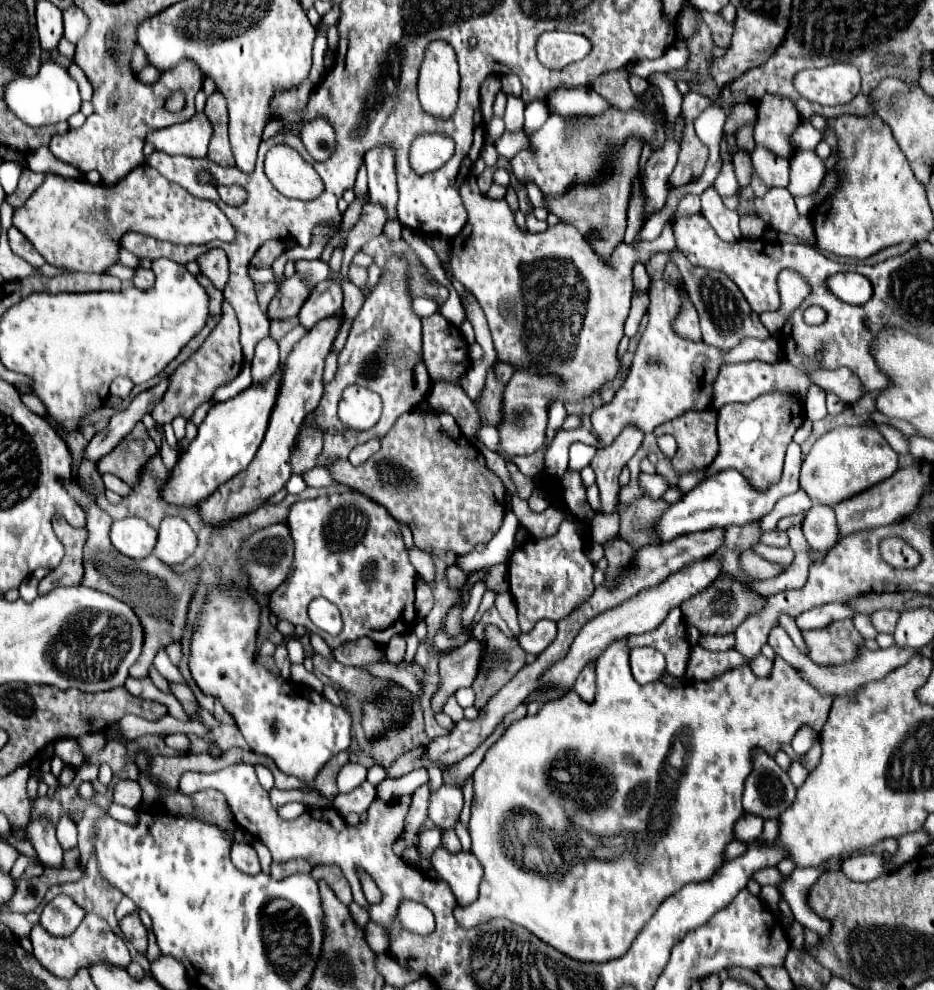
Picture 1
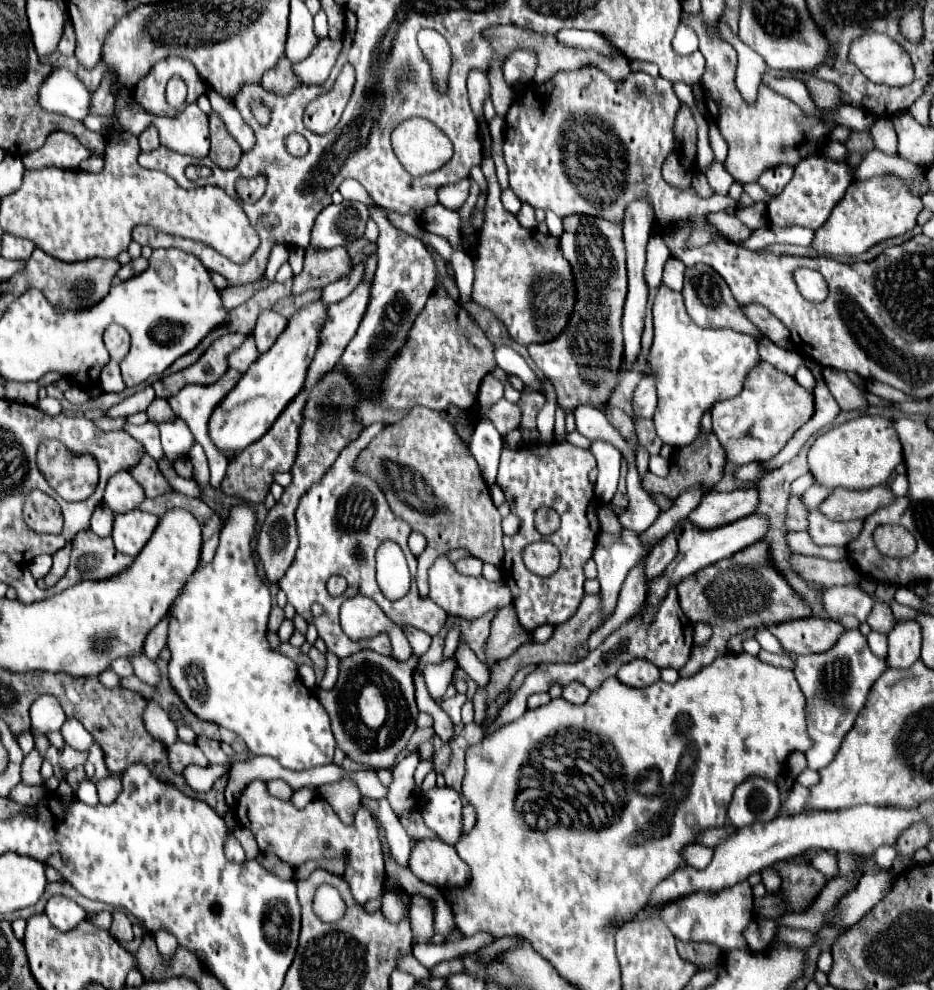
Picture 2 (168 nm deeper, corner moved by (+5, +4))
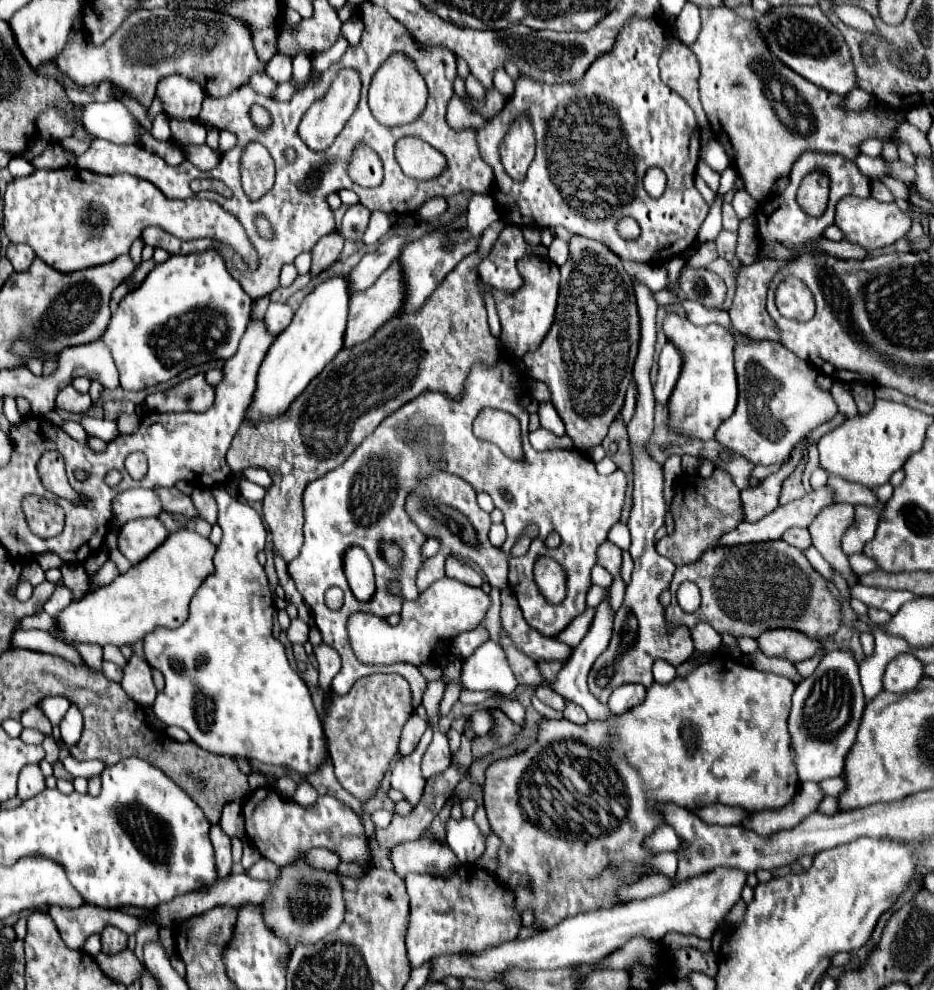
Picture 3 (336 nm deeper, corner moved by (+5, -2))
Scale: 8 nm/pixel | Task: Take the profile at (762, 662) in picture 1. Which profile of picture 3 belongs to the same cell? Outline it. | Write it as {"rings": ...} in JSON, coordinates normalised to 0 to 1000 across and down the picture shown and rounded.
{"rings":[[[881,653],[881,655],[879,655],[879,657],[877,657],[873,663],[870,663],[870,665],[866,665],[866,667],[860,667],[860,669],[853,669],[853,671],[851,671],[851,673],[853,673],[853,679],[855,679],[860,685],[868,683],[868,681],[870,681],[870,677],[875,675],[877,667],[879,667],[879,665],[881,665],[885,659],[888,659],[888,657]]]}

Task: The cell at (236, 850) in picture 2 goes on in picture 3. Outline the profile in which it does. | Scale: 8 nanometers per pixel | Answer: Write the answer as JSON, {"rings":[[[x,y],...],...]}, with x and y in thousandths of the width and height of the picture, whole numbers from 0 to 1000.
{"rings":[[[234,832],[226,834],[224,840],[228,859],[230,859],[230,877],[234,881],[234,887],[241,887],[247,883],[247,846],[234,836]]]}

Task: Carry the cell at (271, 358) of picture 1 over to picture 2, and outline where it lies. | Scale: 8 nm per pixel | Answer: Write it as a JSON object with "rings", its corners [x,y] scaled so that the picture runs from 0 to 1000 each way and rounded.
{"rings":[[[284,313],[277,317],[275,329],[271,333],[277,358],[284,358],[290,352],[290,347],[294,347],[294,343],[305,333],[305,329],[307,329],[307,323],[292,313]]]}

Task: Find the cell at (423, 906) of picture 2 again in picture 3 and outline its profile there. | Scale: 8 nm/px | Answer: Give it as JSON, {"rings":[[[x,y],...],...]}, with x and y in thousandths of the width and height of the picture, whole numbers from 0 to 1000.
{"rings":[[[491,873],[479,887],[436,883],[434,893],[440,907],[440,933],[436,943],[436,968],[440,978],[472,964],[506,964],[551,949],[560,937],[558,923],[551,917],[551,903],[528,883],[509,873]]]}

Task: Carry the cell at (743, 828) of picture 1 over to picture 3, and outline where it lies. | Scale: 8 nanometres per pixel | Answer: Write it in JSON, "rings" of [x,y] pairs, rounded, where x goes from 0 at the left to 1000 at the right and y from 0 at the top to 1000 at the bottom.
{"rings":[[[714,832],[703,834],[701,840],[688,848],[688,855],[693,859],[701,861],[701,863],[706,863],[706,861],[723,861],[727,857],[727,853],[729,853],[727,844],[723,844],[723,840],[718,840],[718,836]]]}

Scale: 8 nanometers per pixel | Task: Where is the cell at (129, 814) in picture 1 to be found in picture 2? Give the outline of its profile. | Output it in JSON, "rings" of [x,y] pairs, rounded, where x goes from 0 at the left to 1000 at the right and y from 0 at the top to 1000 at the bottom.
{"rings":[[[91,788],[85,794],[85,808],[91,810],[91,812],[95,812],[95,814],[104,814],[106,812],[106,804],[104,804],[102,794],[97,794],[97,788]]]}

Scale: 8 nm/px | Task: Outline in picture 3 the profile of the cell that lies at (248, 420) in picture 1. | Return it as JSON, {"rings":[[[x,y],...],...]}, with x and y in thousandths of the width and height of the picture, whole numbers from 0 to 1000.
{"rings":[[[359,279],[342,289],[322,305],[309,331],[305,331],[288,352],[275,380],[275,394],[262,416],[264,424],[288,424],[301,420],[307,410],[329,392],[329,388],[359,362],[367,352],[374,315],[374,281]]]}

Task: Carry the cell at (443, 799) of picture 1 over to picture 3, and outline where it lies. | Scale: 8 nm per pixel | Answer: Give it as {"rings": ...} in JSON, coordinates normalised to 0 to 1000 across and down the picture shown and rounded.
{"rings":[[[504,826],[496,828],[481,828],[479,830],[479,855],[487,861],[491,871],[509,873],[513,865],[519,861],[519,844],[511,836],[511,832]]]}

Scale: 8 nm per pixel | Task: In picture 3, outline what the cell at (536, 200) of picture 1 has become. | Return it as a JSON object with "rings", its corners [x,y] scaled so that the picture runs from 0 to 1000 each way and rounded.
{"rings":[[[594,240],[592,246],[588,248],[588,263],[590,263],[592,267],[601,269],[603,265],[607,265],[607,259],[609,259],[609,248],[607,248],[603,242]]]}

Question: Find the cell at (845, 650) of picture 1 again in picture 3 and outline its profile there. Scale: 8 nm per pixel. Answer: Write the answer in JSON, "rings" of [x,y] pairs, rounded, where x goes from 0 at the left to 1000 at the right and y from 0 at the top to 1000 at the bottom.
{"rings":[[[838,634],[838,636],[821,636],[810,644],[813,657],[821,663],[838,663],[847,669],[858,669],[868,665],[879,648],[866,646],[862,640],[847,636],[847,634]]]}

